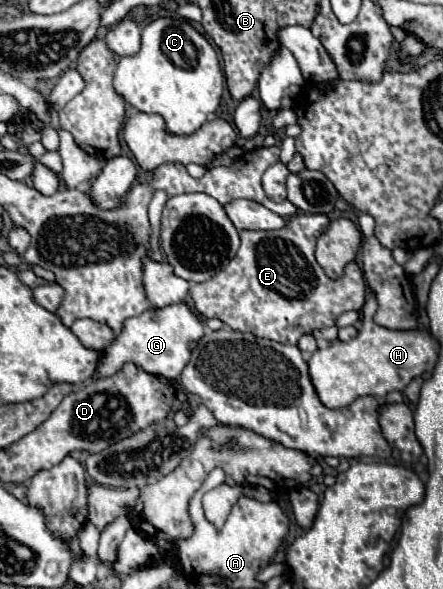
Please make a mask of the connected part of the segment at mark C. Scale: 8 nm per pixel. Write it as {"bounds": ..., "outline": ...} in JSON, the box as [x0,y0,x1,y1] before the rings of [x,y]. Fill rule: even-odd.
{"bounds":[113,16,223,134],"outline":[[[163,16],[163,18],[149,22],[143,28],[141,48],[135,56],[121,56],[119,58],[113,86],[125,98],[125,102],[129,102],[139,112],[161,114],[167,124],[167,130],[171,134],[193,134],[219,108],[221,94],[223,94],[223,74],[219,68],[217,54],[205,36],[201,36],[187,20]]]}

